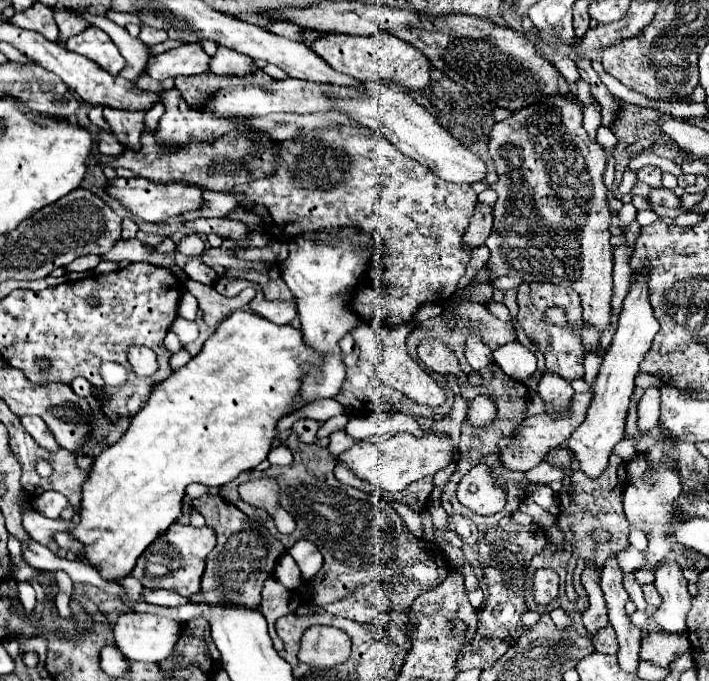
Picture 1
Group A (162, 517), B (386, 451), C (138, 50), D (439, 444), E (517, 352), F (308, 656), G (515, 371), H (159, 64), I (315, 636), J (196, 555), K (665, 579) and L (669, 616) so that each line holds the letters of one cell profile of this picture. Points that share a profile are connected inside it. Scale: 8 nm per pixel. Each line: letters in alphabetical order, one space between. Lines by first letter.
A
B D
C
E G
F I
H
J
K L

